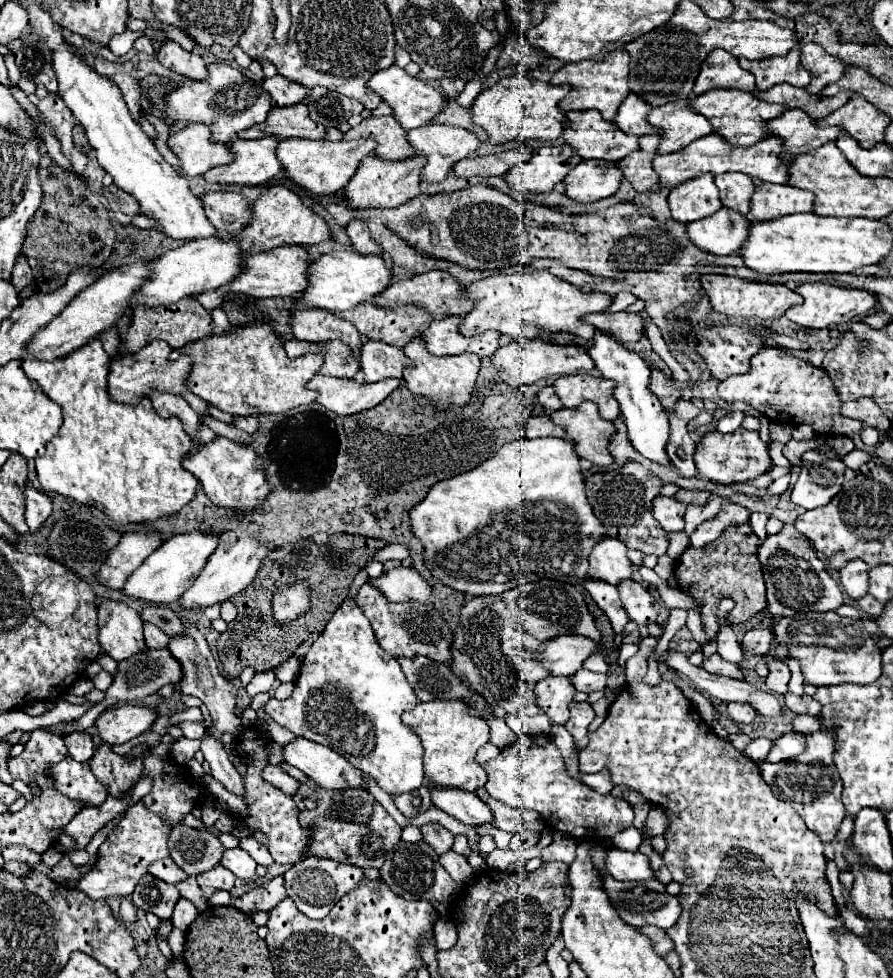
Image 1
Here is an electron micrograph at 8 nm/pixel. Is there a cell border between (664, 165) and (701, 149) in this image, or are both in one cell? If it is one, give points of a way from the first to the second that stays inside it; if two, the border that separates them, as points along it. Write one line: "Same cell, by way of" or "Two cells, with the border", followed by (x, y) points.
Same cell, by way of (681, 156)

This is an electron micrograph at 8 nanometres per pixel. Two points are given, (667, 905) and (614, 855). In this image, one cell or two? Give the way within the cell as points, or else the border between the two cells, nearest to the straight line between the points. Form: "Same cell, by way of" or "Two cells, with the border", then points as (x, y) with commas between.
Two cells, with the border (616, 880), (638, 883), (639, 881), (649, 880), (655, 877)

